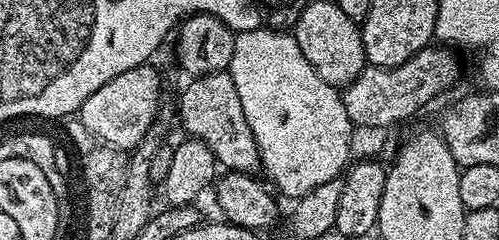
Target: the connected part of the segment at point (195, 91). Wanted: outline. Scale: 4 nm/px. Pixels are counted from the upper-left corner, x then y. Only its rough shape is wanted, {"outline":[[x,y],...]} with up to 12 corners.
{"outline":[[229,72],[185,83],[183,127],[219,166],[257,174],[258,148]]}

